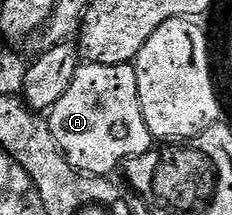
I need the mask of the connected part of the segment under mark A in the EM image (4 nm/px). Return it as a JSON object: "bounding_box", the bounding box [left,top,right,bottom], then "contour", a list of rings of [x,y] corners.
{"bounding_box":[49,63,153,177],"contour":[[[131,63],[80,64],[73,75],[73,83],[69,83],[69,91],[65,91],[65,95],[61,95],[61,99],[57,99],[57,103],[49,111],[49,124],[53,131],[53,139],[57,139],[59,150],[63,152],[68,163],[80,173],[89,173],[93,177],[114,174],[113,171],[118,165],[120,168],[129,158],[141,155],[153,147],[153,138],[141,111],[135,66]]]}

